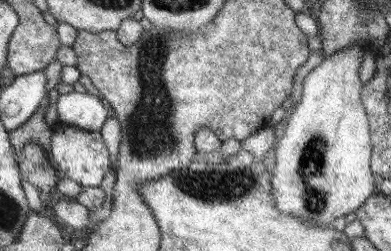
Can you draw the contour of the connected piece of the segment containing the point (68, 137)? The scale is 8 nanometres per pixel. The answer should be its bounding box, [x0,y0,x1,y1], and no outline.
[49,121,110,186]

